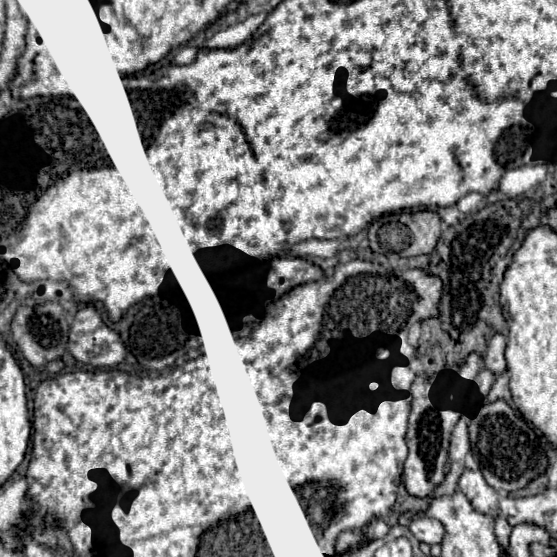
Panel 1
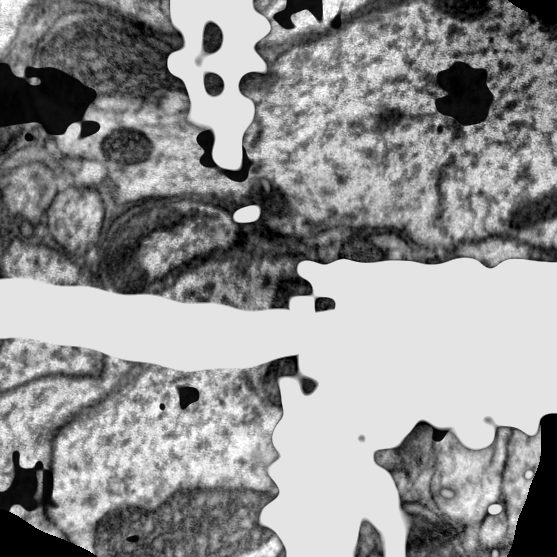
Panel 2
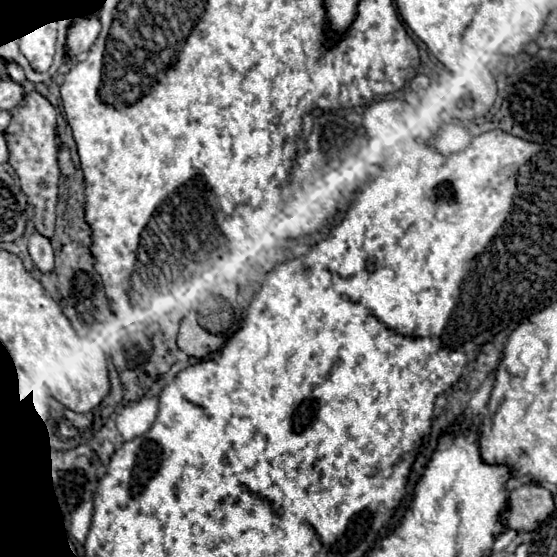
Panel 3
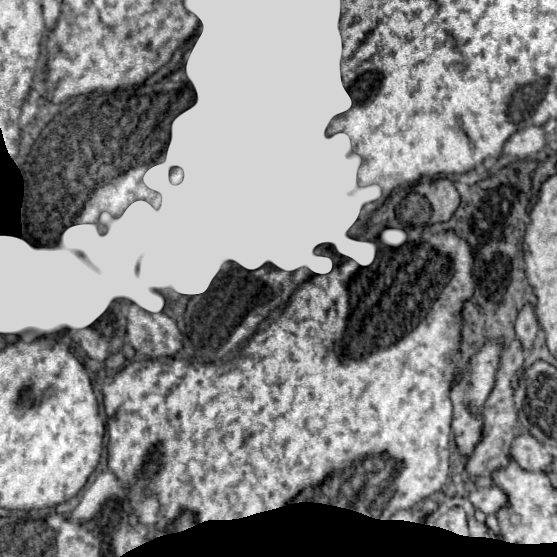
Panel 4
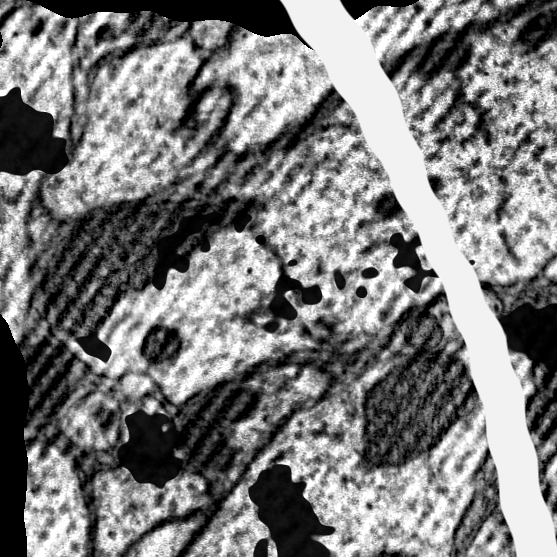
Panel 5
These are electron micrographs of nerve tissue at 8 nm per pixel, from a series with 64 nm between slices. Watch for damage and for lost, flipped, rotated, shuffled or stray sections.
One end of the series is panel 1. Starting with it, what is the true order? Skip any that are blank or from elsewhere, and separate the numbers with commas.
1, 4, 3, 5, 2

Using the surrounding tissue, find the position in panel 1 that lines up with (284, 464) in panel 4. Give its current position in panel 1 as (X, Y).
(203, 488)

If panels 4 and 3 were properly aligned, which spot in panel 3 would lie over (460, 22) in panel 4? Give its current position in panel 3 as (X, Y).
(239, 509)

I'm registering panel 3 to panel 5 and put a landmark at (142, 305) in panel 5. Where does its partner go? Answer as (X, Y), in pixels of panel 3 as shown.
(480, 221)

